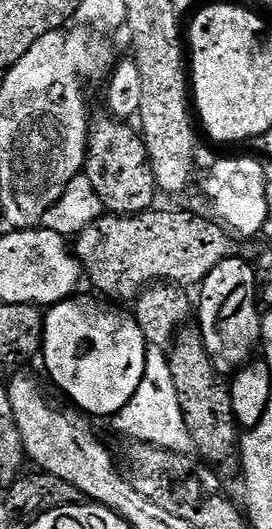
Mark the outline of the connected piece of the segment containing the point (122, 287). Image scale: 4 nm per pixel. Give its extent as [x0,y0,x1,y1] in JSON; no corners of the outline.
[72,208,235,300]

